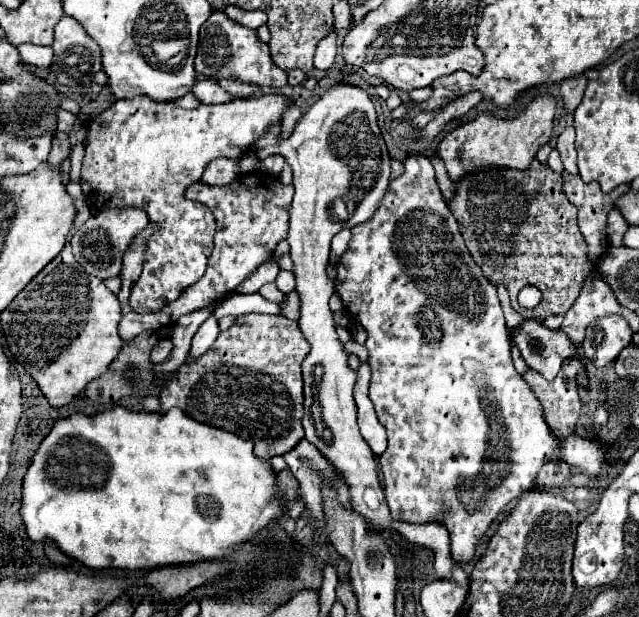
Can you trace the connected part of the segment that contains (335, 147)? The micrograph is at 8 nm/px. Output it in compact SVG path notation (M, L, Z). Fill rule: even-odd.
M340 82L326 90L326 94L310 106L310 110L296 124L290 140L281 139L280 131L280 124L268 128L260 142L254 144L254 152L260 160L270 154L282 154L294 172L296 194L290 208L290 232L286 240L294 260L296 292L300 294L300 330L310 344L310 352L302 362L302 424L306 430L306 440L312 442L344 476L344 480L350 484L350 500L354 510L362 514L372 528L386 530L392 526L404 536L404 540L432 548L437 556L434 568L438 578L450 580L468 590L468 574L450 556L450 534L446 526L436 522L402 522L392 520L390 516L384 500L384 488L376 472L374 454L368 444L364 444L364 438L356 428L356 402L352 400L356 370L348 366L350 352L346 352L336 334L336 322L328 306L328 298L334 292L334 284L326 278L330 240L342 228L352 228L368 220L372 212L378 210L390 182L390 156L378 128L374 102L360 86Z

